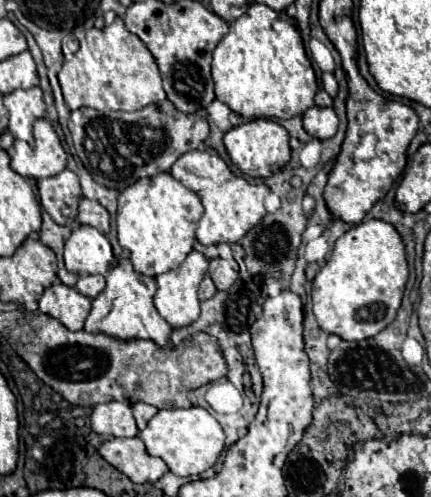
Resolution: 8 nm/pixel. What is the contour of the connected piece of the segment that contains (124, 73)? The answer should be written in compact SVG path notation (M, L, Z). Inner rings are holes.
M116 17L114 23L106 25L104 29L86 31L84 43L80 43L79 50L62 65L58 81L70 111L80 107L136 111L166 99L154 57L146 45L124 27L120 17Z

